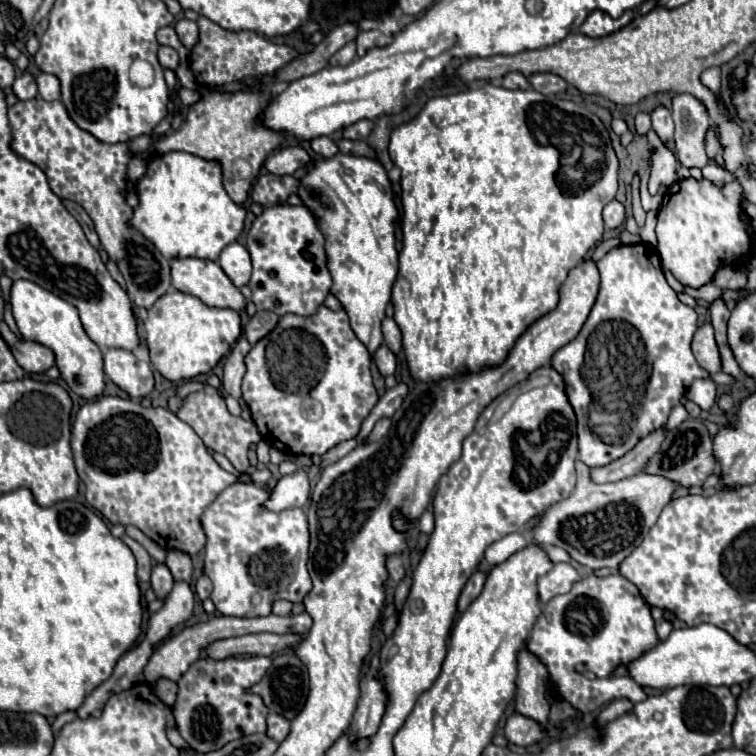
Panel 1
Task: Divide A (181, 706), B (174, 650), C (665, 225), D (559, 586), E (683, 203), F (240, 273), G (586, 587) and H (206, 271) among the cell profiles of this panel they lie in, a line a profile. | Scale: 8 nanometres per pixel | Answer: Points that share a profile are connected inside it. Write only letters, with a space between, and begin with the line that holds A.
A
B
C E
D
F
G
H

